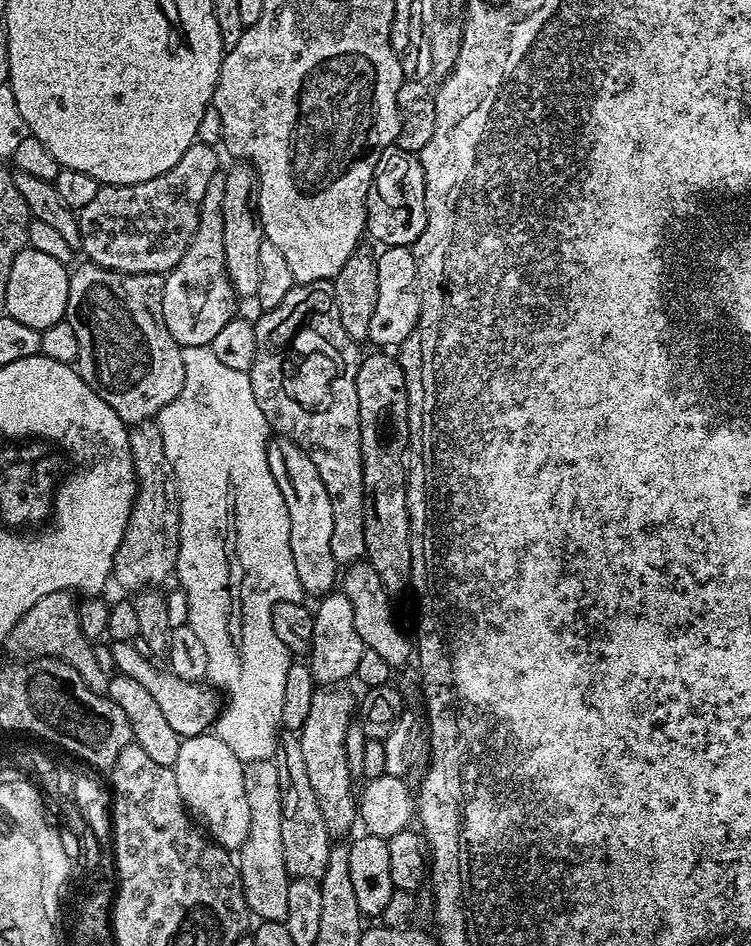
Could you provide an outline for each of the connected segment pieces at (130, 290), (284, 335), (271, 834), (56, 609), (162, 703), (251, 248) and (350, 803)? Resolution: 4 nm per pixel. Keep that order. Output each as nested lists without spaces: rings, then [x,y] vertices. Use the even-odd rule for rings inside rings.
[[[84,262],[81,268],[71,269],[68,281],[70,294],[66,298],[64,319],[78,337],[78,358],[75,369],[81,378],[122,418],[124,423],[135,426],[151,421],[174,400],[184,385],[181,347],[166,330],[162,318],[162,294],[164,276],[161,274],[130,274],[115,272],[91,262]]]
[[[319,280],[318,282],[310,282],[309,284],[293,283],[290,294],[286,294],[286,298],[282,298],[282,302],[278,302],[278,306],[261,311],[260,317],[255,317],[254,323],[254,342],[256,349],[254,350],[254,362],[252,364],[260,364],[260,382],[264,382],[264,368],[270,364],[272,358],[276,358],[278,354],[280,360],[286,364],[288,368],[288,376],[292,376],[290,380],[302,380],[302,376],[298,376],[298,368],[292,364],[292,350],[294,352],[304,352],[304,350],[316,350],[328,354],[332,360],[336,360],[336,366],[340,366],[340,362],[344,362],[344,374],[340,380],[336,380],[334,386],[334,394],[332,394],[332,406],[328,414],[322,414],[324,418],[308,418],[308,420],[318,420],[318,422],[304,422],[304,414],[300,418],[278,418],[278,426],[282,430],[296,430],[296,442],[305,454],[310,458],[310,462],[314,462],[314,467],[318,470],[318,478],[322,478],[322,486],[326,486],[326,494],[330,494],[330,507],[334,510],[334,530],[330,533],[330,554],[334,554],[337,565],[347,566],[355,564],[365,559],[364,551],[366,550],[366,526],[364,525],[364,479],[362,478],[362,442],[360,441],[360,419],[358,418],[358,386],[356,379],[358,378],[358,370],[362,359],[362,352],[359,352],[357,341],[351,340],[346,334],[346,330],[342,330],[342,324],[332,324],[334,328],[334,342],[314,342],[314,346],[302,346],[302,334],[296,334],[286,322],[282,320],[304,320],[306,316],[302,314],[310,314],[310,320],[330,320],[330,318],[338,318],[332,316],[332,306],[335,301],[332,298],[332,286],[329,281]]]
[[[259,760],[244,764],[242,783],[246,786],[246,803],[250,806],[250,834],[246,834],[246,842],[238,850],[238,871],[244,901],[257,921],[282,924],[288,916],[286,890],[290,877],[282,862],[282,798],[275,763]]]
[[[65,590],[46,594],[46,598],[38,598],[26,614],[10,630],[6,642],[2,646],[3,651],[8,651],[13,661],[26,660],[61,660],[69,664],[86,682],[86,686],[101,694],[107,693],[109,676],[102,674],[94,659],[93,641],[88,640],[82,634],[78,626],[78,600],[71,591]]]
[[[116,642],[111,645],[117,673],[126,678],[134,678],[134,682],[148,685],[154,702],[158,702],[162,714],[170,721],[171,728],[182,738],[205,735],[213,727],[218,715],[218,700],[216,704],[215,698],[203,688],[205,686],[203,683],[186,682],[182,678],[172,675],[171,671],[168,670],[155,672],[151,662],[147,660],[149,657],[139,647],[136,649],[136,646],[132,642]]]
[[[247,162],[233,163],[232,169],[224,172],[224,197],[222,198],[222,247],[226,249],[226,274],[237,297],[255,297],[261,270],[258,267],[258,253],[264,241],[264,227],[260,221],[258,206],[258,178],[256,170]]]
[[[344,686],[317,687],[310,702],[310,714],[306,714],[306,722],[298,730],[302,758],[306,758],[306,775],[310,778],[322,822],[332,838],[344,838],[352,823],[355,825],[358,820],[358,796],[346,766],[346,730],[354,722],[354,696],[352,700],[346,689]]]

